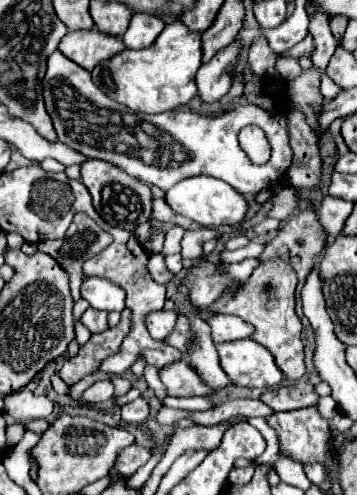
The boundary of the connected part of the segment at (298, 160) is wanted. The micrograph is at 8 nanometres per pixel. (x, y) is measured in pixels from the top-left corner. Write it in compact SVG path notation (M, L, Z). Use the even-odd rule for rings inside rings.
M300 111L286 115L290 147L294 151L292 167L286 173L286 181L294 187L314 187L320 183L320 153L312 129L306 125Z

